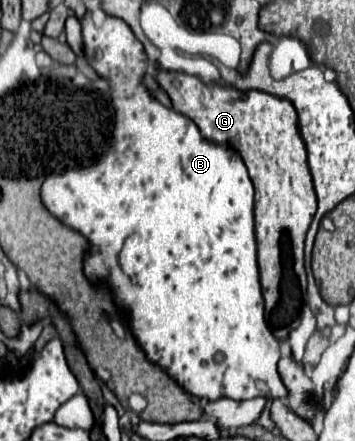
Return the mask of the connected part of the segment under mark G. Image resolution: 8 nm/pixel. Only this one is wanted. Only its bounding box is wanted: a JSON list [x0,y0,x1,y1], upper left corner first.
[157,72,317,342]

